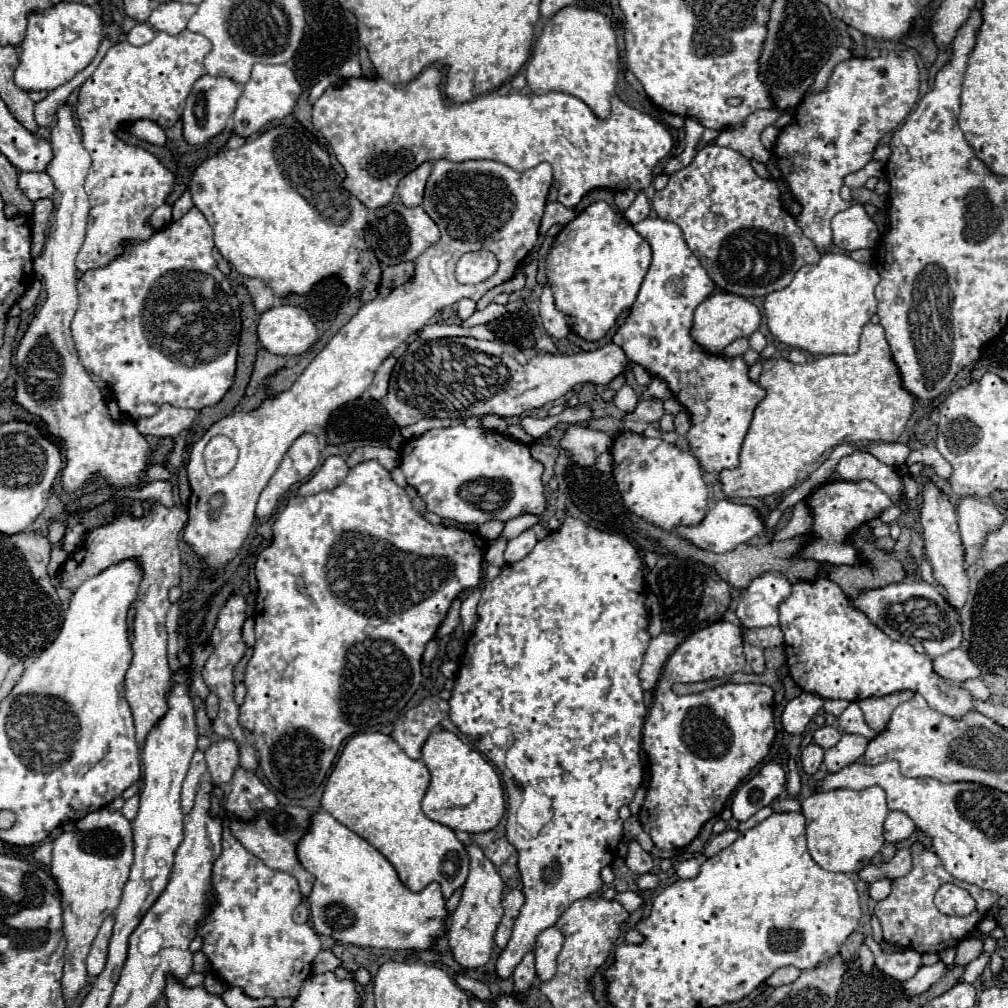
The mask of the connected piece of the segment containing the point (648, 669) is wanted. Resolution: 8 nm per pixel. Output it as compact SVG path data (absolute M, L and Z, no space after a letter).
M665 632L651 638L649 648L643 656L641 672L639 672L639 680L641 680L643 690L653 690L655 688L669 654L677 648L677 644L679 644L677 638L673 634L665 634Z

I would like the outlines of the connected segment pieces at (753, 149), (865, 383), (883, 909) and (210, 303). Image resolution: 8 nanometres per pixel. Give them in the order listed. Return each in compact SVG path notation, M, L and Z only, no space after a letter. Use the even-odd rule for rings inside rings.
M767 108L767 110L755 110L753 114L749 114L749 118L735 126L735 128L727 128L723 130L715 144L719 146L727 146L727 148L733 148L737 152L741 152L747 160L757 160L757 162L767 163L772 154L767 150L761 140L759 140L759 134L765 126L769 124L775 124L775 120L781 116L779 110L773 110L773 108Z
M871 322L865 324L861 332L857 354L819 356L805 364L793 364L783 358L769 358L763 362L759 386L767 392L767 396L755 408L749 432L741 446L741 462L733 470L719 472L721 490L729 498L765 498L789 490L813 474L841 442L895 442L901 436L909 416L913 414L915 402L915 398L901 388L901 378L895 362L891 360L891 350L881 324Z
M913 844L911 852L913 852L913 868L911 868L911 872L907 876L903 876L903 878L893 880L891 896L877 902L875 916L879 918L879 922L883 926L883 938L889 944L897 944L897 946L911 948L911 950L917 950L917 952L921 953L939 953L945 948L957 946L978 925L985 912L993 904L997 904L999 896L995 892L987 892L987 890L981 890L979 886L973 886L973 884L967 884L967 882L961 882L961 880L953 878L943 868L937 854L931 852L931 850L923 850L921 844ZM945 882L953 882L953 884L969 890L969 894L977 902L977 908L972 914L966 917L945 916L935 908L935 892Z
M191 208L149 240L127 246L107 266L85 272L77 282L79 308L71 334L79 360L89 374L99 376L111 386L121 412L133 422L153 416L161 404L201 412L207 406L219 404L233 384L241 308L211 252L211 226L197 208Z

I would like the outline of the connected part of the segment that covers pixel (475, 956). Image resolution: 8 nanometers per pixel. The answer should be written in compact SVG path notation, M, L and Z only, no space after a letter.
M467 844L467 854L469 854L469 876L463 886L461 902L457 910L451 914L451 926L449 926L449 948L453 958L463 966L463 968L479 968L483 966L493 950L493 936L495 928L503 916L503 880L493 866L493 862L477 848L477 844Z

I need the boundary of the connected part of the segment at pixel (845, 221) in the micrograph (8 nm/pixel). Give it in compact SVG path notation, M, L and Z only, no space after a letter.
M853 204L851 208L835 214L831 228L833 244L845 252L853 252L859 248L875 248L879 242L877 226L867 216L861 204Z

